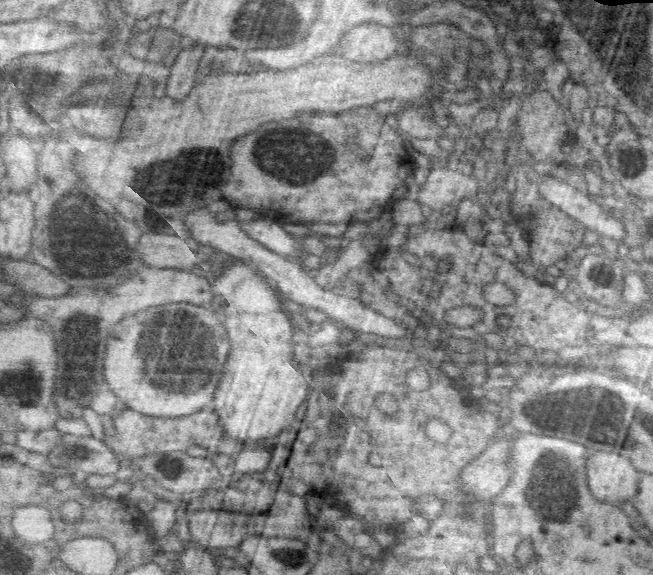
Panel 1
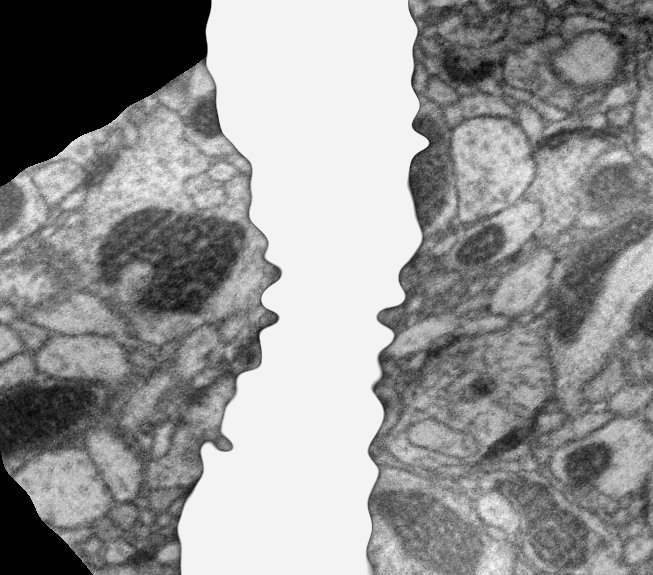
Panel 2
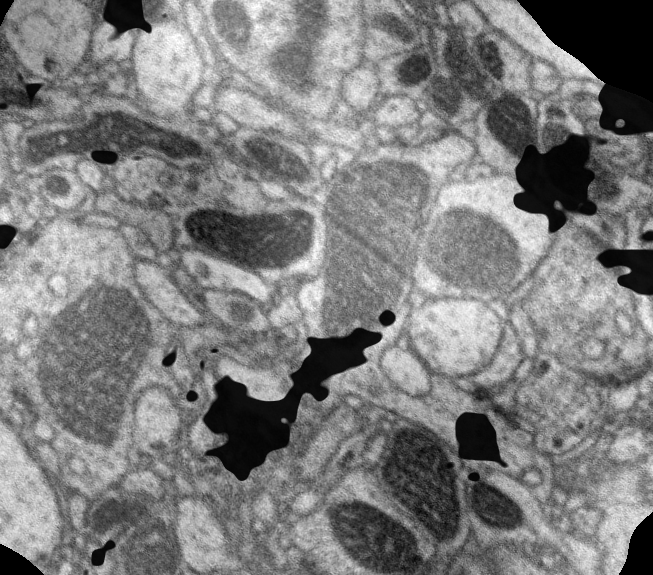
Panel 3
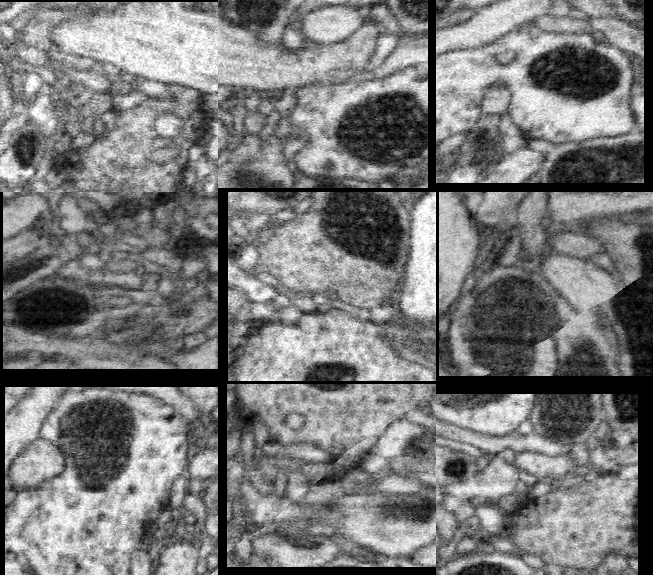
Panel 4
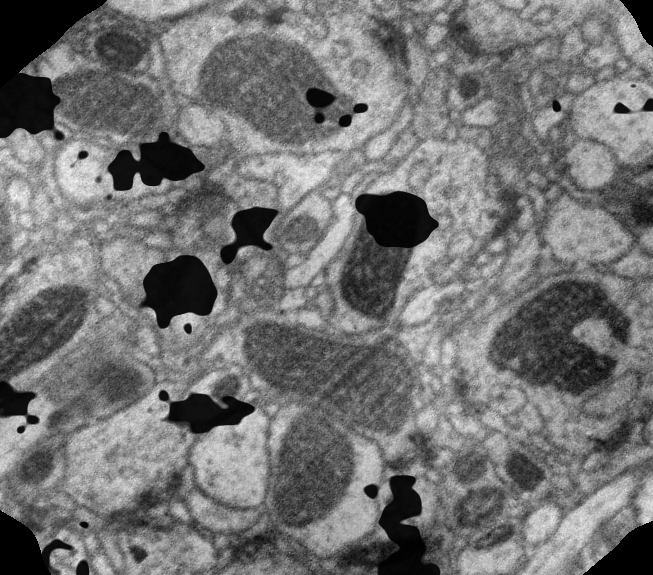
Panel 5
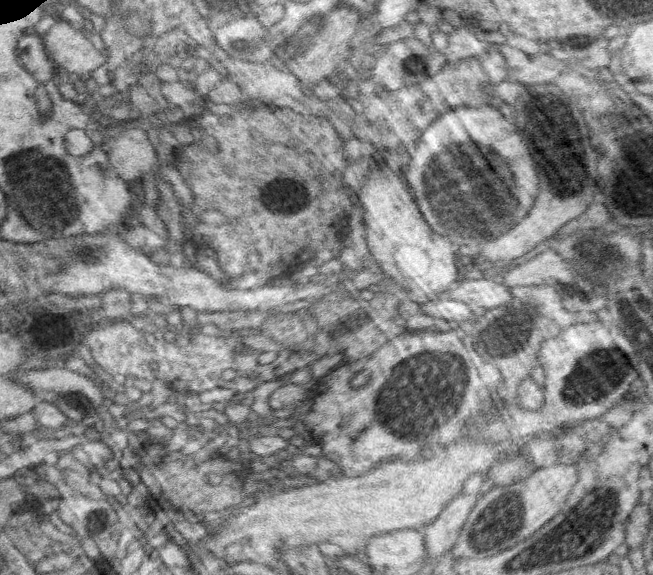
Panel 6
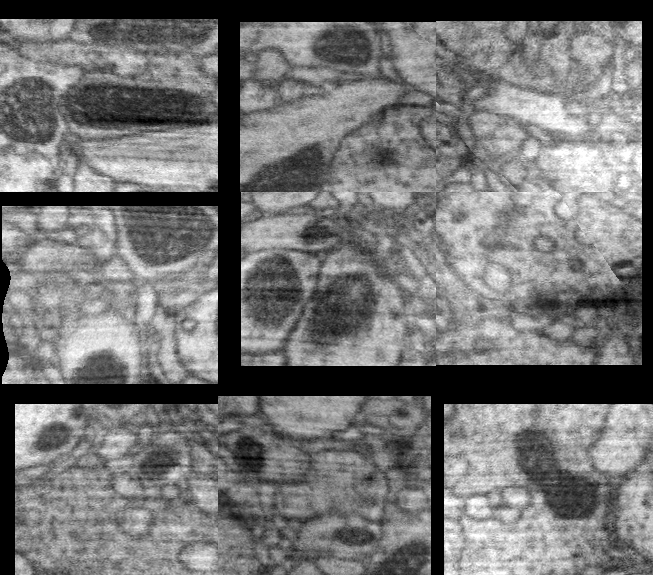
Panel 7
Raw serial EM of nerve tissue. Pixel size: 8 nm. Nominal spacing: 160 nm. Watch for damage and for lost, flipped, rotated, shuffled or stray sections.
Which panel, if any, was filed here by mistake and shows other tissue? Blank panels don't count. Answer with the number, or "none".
none

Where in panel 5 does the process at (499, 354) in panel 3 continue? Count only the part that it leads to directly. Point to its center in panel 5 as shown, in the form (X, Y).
(216, 517)

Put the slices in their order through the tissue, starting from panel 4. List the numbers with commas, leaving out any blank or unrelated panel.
4, 6, 1, 7, 2, 5, 3

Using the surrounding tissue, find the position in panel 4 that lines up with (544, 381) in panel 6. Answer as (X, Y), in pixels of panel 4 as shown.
(514, 94)

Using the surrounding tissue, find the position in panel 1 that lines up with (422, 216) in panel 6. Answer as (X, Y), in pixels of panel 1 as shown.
(233, 352)

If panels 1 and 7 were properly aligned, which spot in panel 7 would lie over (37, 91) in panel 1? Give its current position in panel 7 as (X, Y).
(100, 108)

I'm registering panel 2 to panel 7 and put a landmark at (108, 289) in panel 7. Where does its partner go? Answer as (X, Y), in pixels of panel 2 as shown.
(630, 114)

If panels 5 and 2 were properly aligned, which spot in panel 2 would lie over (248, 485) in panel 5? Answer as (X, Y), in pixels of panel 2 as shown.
(470, 143)

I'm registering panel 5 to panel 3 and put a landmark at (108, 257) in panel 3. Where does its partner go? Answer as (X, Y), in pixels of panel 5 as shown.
(380, 118)

